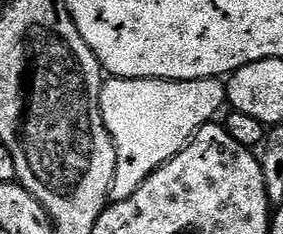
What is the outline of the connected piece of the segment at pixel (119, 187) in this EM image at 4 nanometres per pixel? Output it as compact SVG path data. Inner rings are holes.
M109 78L101 86L101 117L113 136L117 155L111 193L114 201L126 200L156 168L162 168L185 149L202 126L218 119L217 111L227 104L227 88L220 79L212 80L122 80Z

